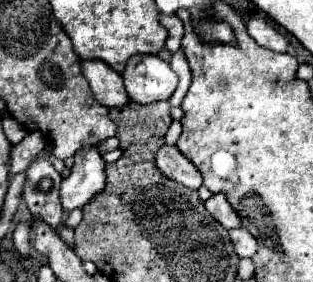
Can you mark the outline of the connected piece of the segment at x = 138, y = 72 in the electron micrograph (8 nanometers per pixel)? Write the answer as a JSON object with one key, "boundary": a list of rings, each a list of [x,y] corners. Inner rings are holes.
{"boundary":[[[135,54],[127,60],[123,82],[131,102],[153,104],[169,100],[177,86],[177,74],[159,56]]]}

